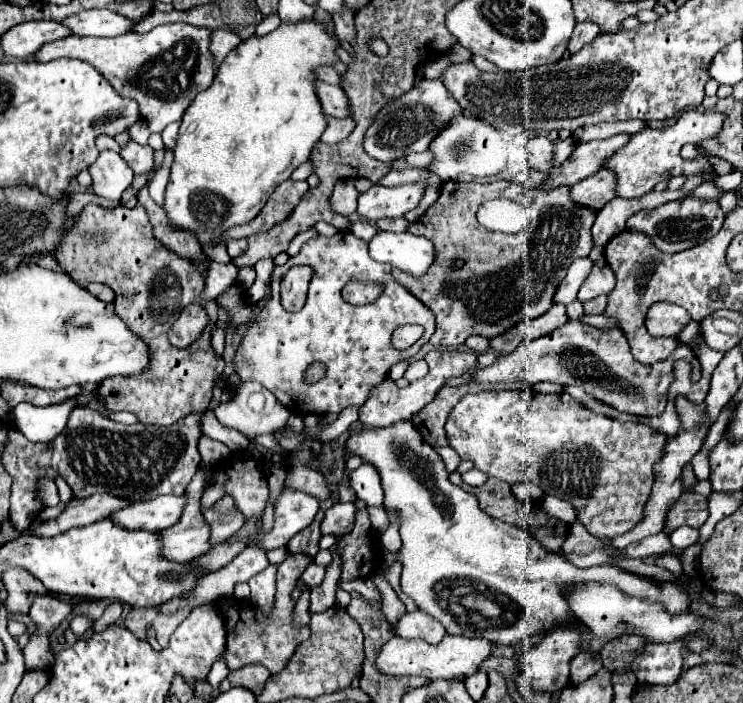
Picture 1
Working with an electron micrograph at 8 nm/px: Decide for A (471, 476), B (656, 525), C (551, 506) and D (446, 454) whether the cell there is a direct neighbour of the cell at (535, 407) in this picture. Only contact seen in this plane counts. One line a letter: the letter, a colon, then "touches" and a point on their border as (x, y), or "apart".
A: touches (481, 470)
B: touches (650, 492)
C: touches (564, 500)
D: touches (455, 451)

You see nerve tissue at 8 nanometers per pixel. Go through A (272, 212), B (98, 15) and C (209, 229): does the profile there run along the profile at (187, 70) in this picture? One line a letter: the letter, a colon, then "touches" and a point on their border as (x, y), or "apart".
A: apart
B: touches (98, 36)
C: touches (197, 95)

